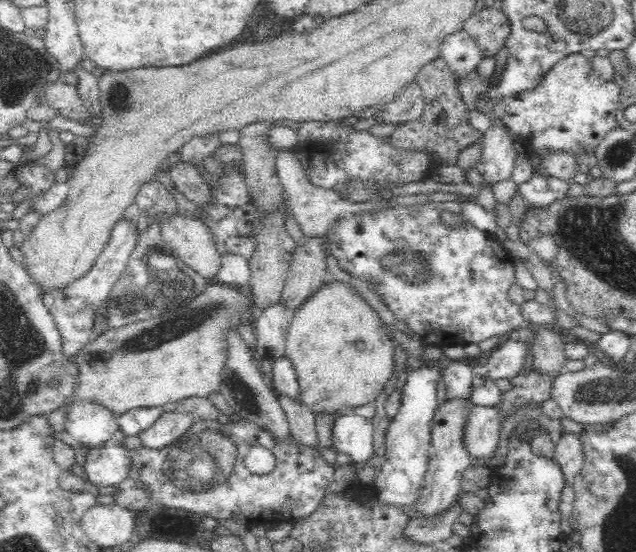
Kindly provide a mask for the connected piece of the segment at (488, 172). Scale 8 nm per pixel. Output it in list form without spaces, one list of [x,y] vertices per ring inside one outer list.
[[[491,118],[491,128],[483,134],[481,162],[476,166],[487,183],[512,180],[516,165],[514,140],[505,130],[505,125]]]

